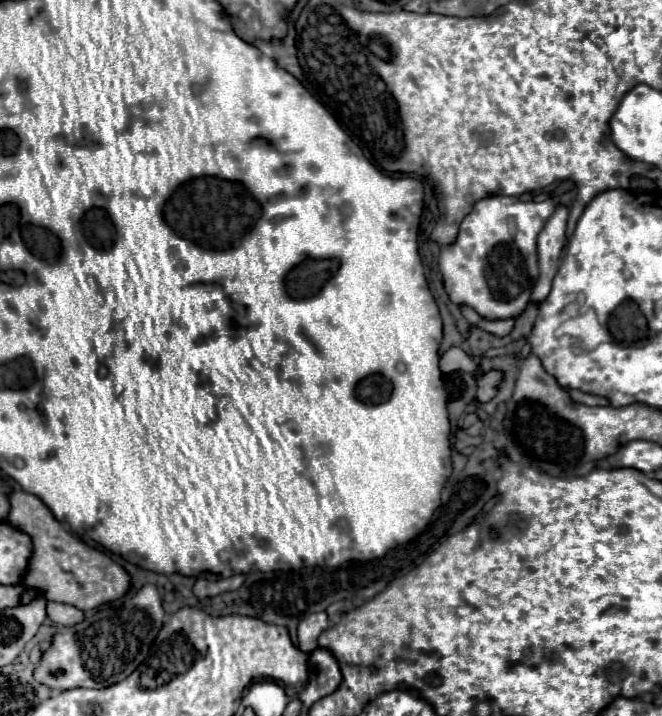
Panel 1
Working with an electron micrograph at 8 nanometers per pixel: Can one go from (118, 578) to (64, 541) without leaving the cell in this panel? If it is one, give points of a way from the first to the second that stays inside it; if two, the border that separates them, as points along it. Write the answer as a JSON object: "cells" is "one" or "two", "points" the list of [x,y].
{"cells":"one","points":[[91,556]]}

